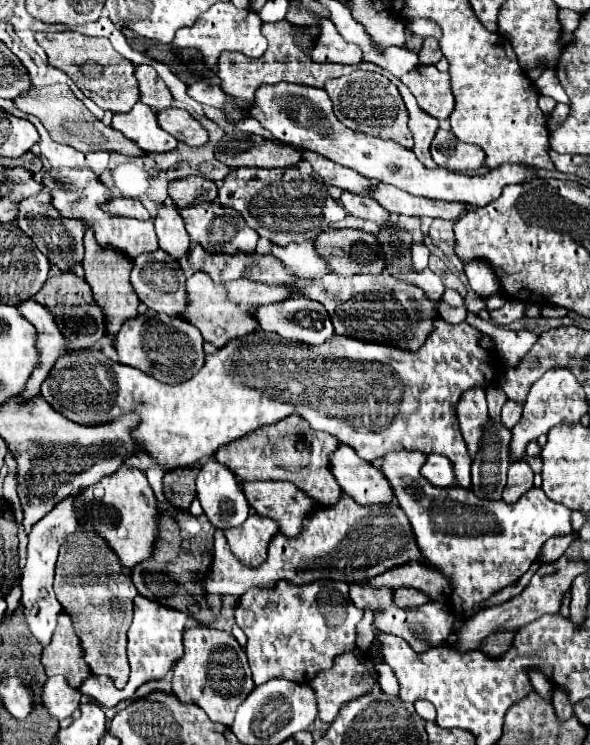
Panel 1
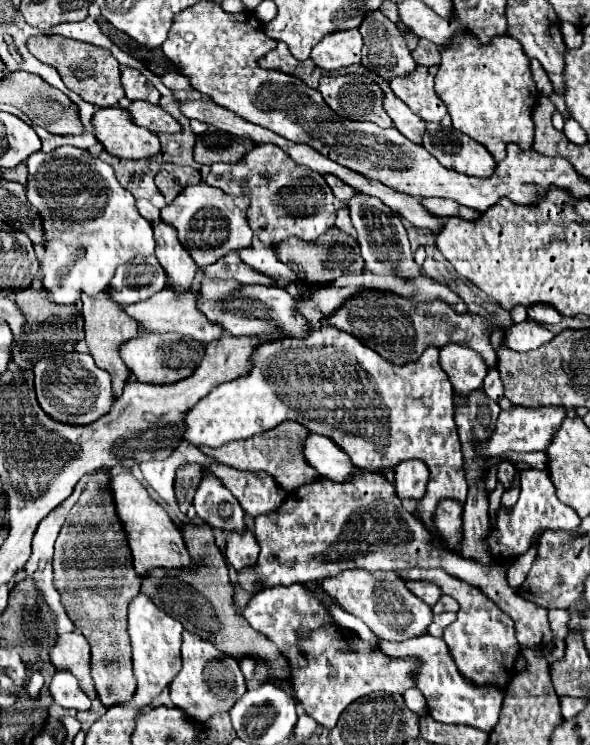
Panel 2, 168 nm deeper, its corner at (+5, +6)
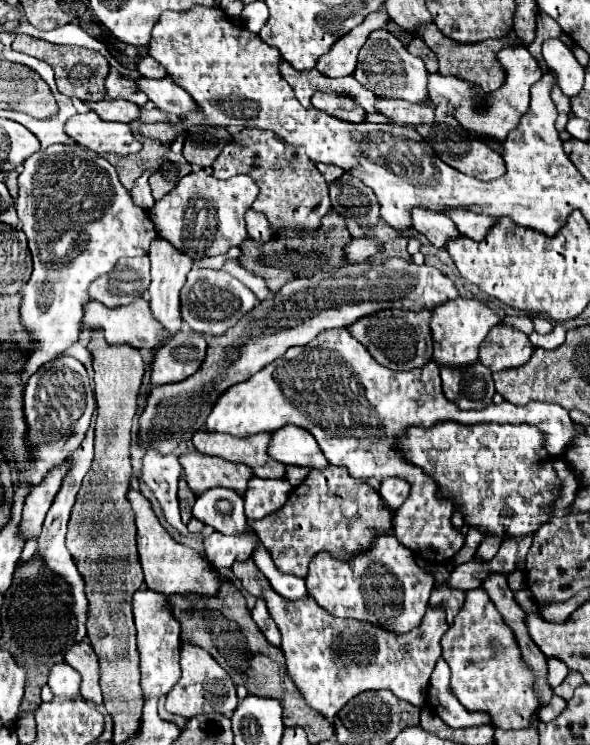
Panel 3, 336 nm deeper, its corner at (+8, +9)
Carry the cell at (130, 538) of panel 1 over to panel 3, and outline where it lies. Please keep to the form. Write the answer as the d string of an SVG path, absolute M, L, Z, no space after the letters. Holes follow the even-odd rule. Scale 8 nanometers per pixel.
M129 488L127 500L135 512L135 526L137 526L137 550L139 562L145 574L145 584L159 592L159 594L215 594L219 588L219 572L193 548L179 544L155 516L151 502L135 488Z

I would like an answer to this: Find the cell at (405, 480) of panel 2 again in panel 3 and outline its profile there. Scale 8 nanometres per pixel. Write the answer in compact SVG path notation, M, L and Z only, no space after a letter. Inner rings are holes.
M387 478L381 482L379 494L389 508L397 510L409 496L409 482L403 478Z

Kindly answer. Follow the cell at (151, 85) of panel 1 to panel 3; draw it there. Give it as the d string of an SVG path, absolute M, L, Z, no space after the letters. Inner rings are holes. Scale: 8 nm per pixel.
M111 72L105 80L105 88L107 88L107 94L111 98L125 98L125 100L131 100L139 106L145 106L149 102L147 94L139 90L139 86L135 84L135 80L131 78L125 78L121 76L119 72Z

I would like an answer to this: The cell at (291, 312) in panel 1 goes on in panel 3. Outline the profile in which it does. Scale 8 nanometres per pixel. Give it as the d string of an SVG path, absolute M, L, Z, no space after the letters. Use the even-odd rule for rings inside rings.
M193 268L189 272L189 278L185 282L185 288L181 290L181 314L183 320L195 330L195 332L209 332L213 336L225 334L237 320L245 314L249 314L259 304L255 292L251 292L247 286L243 286L237 278L223 270L205 270L205 268Z

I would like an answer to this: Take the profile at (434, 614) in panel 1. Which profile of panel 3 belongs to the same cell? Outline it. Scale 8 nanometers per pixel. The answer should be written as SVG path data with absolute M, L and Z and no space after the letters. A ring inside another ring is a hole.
M383 536L375 540L375 546L369 552L363 552L361 556L349 560L357 564L347 564L349 574L341 574L339 578L337 562L341 560L319 552L309 564L307 590L309 596L313 596L317 604L321 604L321 608L331 612L333 616L365 620L393 634L405 634L421 624L433 588L433 576L421 572L421 568L413 564L413 552L409 552L395 536ZM359 562L363 562L361 570Z

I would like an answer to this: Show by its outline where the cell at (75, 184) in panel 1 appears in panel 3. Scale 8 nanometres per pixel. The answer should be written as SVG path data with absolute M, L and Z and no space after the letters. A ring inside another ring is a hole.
M55 144L47 150L35 152L23 162L23 172L19 174L17 214L29 240L29 250L33 254L33 274L21 290L21 322L31 332L31 340L35 342L33 354L29 356L21 374L21 378L27 380L33 372L37 372L37 368L61 356L63 350L79 340L85 314L83 306L91 300L89 284L105 272L113 270L121 256L145 256L157 232L149 214L131 200L131 194L119 182L115 168L105 158L89 152L79 144Z

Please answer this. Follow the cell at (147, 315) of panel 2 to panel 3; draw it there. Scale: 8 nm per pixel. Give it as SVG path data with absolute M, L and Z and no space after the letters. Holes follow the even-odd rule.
M135 300L129 306L117 306L117 308L109 308L101 302L89 302L85 306L85 320L83 320L83 328L91 330L91 328L103 328L105 330L105 338L109 344L133 344L135 348L147 348L153 350L157 344L161 344L163 336L165 336L165 328L161 326L161 322L153 316L149 302L147 300Z

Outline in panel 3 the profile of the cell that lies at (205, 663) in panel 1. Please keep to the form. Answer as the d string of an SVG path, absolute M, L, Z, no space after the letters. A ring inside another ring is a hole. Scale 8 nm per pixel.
M183 642L181 646L181 670L183 676L175 684L175 688L167 694L165 708L173 714L179 714L183 718L193 718L201 712L221 712L225 716L233 714L233 710L239 704L237 688L231 680L231 676L217 664L217 660L203 648L191 642Z

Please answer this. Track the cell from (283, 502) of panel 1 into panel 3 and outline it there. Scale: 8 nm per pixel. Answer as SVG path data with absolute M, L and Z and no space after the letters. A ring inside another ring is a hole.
M195 448L187 450L181 456L181 466L187 484L195 494L201 494L215 486L223 486L243 496L249 480L255 476L247 464L233 464L221 458L205 456Z

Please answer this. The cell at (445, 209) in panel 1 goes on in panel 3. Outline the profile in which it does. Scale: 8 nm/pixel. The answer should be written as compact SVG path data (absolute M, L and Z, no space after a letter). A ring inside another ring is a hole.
M449 208L445 214L457 224L461 234L465 234L473 240L483 240L485 232L489 232L489 228L495 222L489 216L481 216L481 214L475 214L469 210L459 210L459 208Z

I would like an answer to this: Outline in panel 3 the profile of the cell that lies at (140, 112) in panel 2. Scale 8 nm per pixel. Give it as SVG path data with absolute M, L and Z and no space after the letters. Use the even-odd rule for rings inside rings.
M105 98L99 102L87 102L91 110L95 110L103 120L113 120L113 122L125 122L131 124L135 120L139 120L141 108L129 100L113 100L113 98Z

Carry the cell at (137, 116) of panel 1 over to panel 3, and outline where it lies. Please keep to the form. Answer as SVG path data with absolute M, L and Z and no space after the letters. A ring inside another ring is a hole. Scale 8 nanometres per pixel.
M93 110L73 116L65 124L65 130L77 144L97 154L113 152L119 156L127 156L143 150L143 144L135 138L129 124L105 122Z

